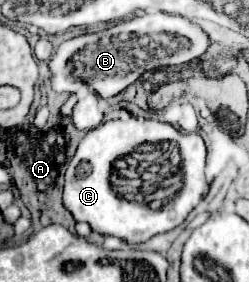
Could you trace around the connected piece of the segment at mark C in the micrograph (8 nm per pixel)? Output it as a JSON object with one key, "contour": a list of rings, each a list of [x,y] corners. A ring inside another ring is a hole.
{"contour":[[[131,116],[129,120],[105,122],[99,128],[87,132],[65,172],[63,204],[75,222],[87,222],[99,234],[117,236],[125,238],[129,244],[139,244],[155,234],[169,232],[183,224],[187,214],[203,198],[205,186],[205,142],[199,134],[181,132],[159,120]],[[141,144],[159,146],[161,154],[147,156],[159,166],[157,190],[147,196],[125,192],[125,186],[137,186],[135,180],[125,176],[123,182],[115,180],[115,174],[121,172],[121,168],[117,168],[119,160],[129,158]]]}

